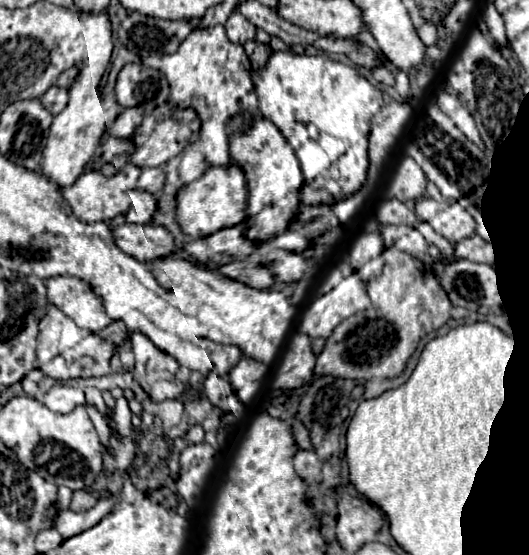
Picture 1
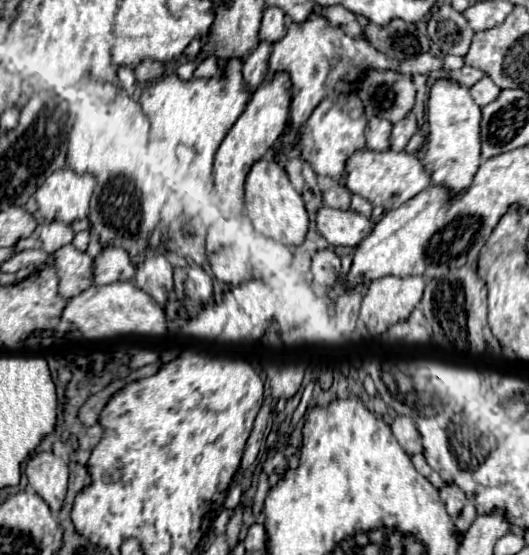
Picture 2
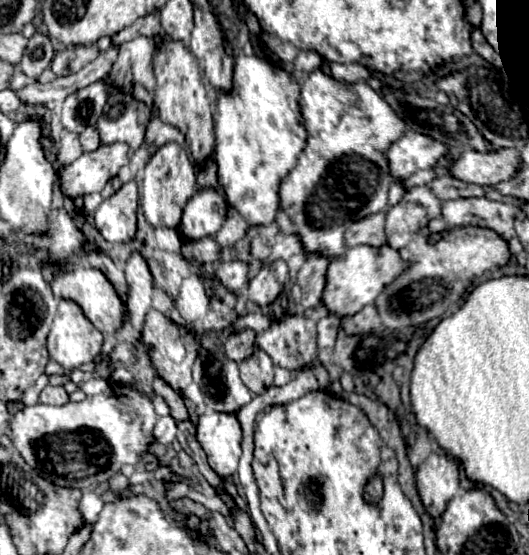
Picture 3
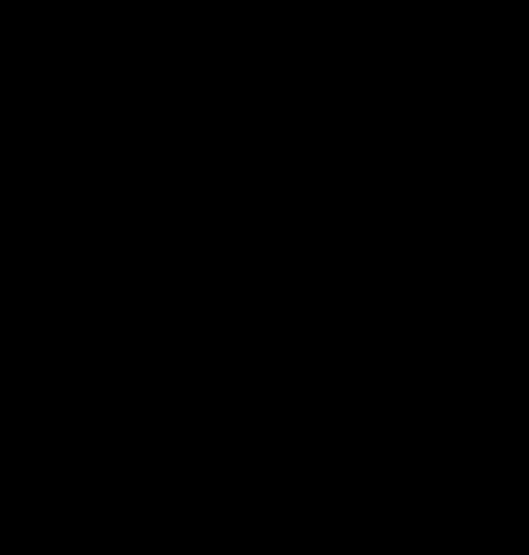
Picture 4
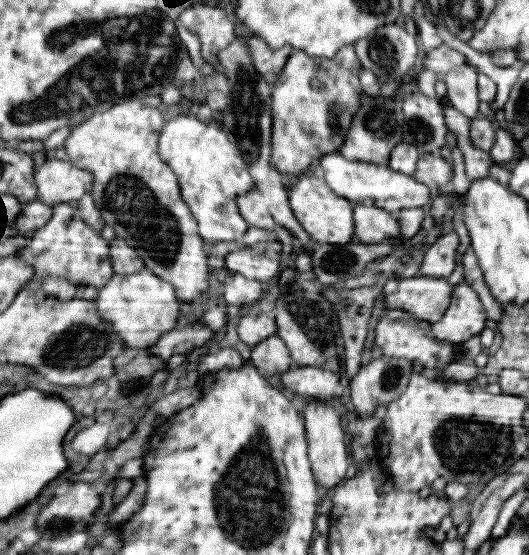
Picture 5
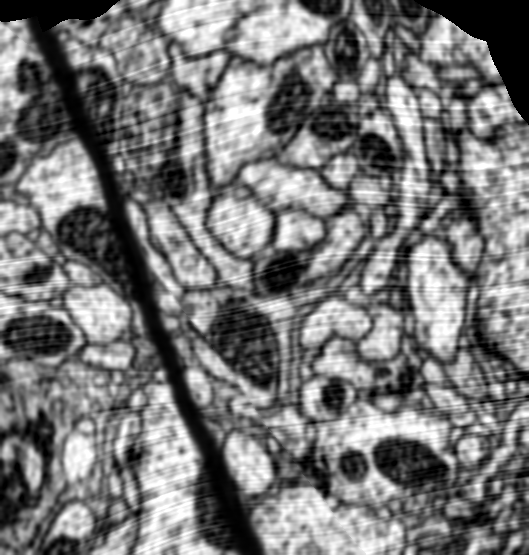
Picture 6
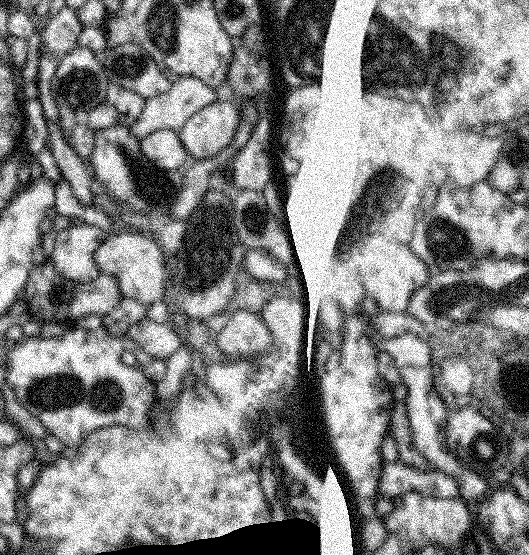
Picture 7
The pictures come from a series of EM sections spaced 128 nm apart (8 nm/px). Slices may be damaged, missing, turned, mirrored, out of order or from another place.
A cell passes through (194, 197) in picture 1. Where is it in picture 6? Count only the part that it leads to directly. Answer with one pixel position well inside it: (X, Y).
(243, 230)

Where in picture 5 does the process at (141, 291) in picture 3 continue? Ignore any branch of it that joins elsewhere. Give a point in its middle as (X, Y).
(401, 336)

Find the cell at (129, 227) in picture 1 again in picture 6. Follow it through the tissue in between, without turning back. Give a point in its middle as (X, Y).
(296, 232)

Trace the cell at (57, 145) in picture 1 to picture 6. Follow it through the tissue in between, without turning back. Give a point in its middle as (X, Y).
(437, 291)

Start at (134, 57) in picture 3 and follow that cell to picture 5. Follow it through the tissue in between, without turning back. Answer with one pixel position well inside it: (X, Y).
(369, 84)

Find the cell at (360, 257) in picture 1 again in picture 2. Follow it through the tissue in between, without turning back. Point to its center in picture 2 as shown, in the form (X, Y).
(77, 273)

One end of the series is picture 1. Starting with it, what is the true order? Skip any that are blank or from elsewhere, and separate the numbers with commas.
1, 2, 3, 5, 6, 7

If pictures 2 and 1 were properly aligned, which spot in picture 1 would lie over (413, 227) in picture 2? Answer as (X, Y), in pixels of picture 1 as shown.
(73, 240)

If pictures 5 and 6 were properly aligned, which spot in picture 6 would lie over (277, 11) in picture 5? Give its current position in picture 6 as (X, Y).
(213, 16)

